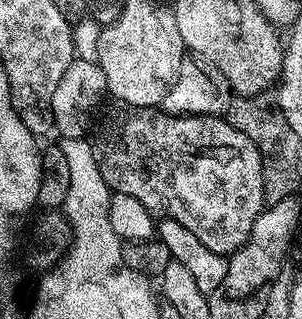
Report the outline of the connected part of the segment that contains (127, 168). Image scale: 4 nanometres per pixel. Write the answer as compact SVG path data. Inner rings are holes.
M122 106L119 112L114 112L102 124L98 137L93 137L94 153L96 154L96 166L100 166L100 174L104 174L104 182L109 186L111 193L119 192L128 194L128 198L136 198L140 206L147 208L151 214L158 218L175 220L180 222L187 230L192 230L208 250L216 250L221 256L229 257L252 234L252 222L262 213L264 207L264 178L262 177L262 156L258 148L240 130L236 130L222 116L173 116L162 111L161 107L141 108L140 106Z

